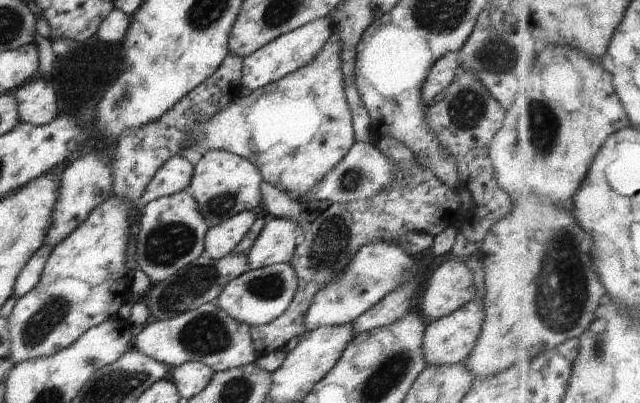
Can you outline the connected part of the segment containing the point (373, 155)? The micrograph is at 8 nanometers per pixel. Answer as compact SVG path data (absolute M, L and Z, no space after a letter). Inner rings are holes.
M353 143L349 152L315 186L301 196L295 196L299 202L309 204L313 200L329 200L333 204L348 203L351 200L371 198L383 189L388 189L396 177L396 169L391 161L371 143Z

